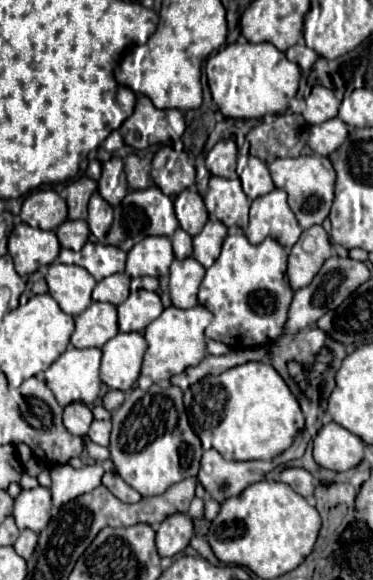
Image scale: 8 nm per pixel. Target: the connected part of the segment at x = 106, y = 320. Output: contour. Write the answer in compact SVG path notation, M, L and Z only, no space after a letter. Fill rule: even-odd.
M92 302L80 316L76 316L72 346L102 348L116 334L118 334L116 306L108 302Z

